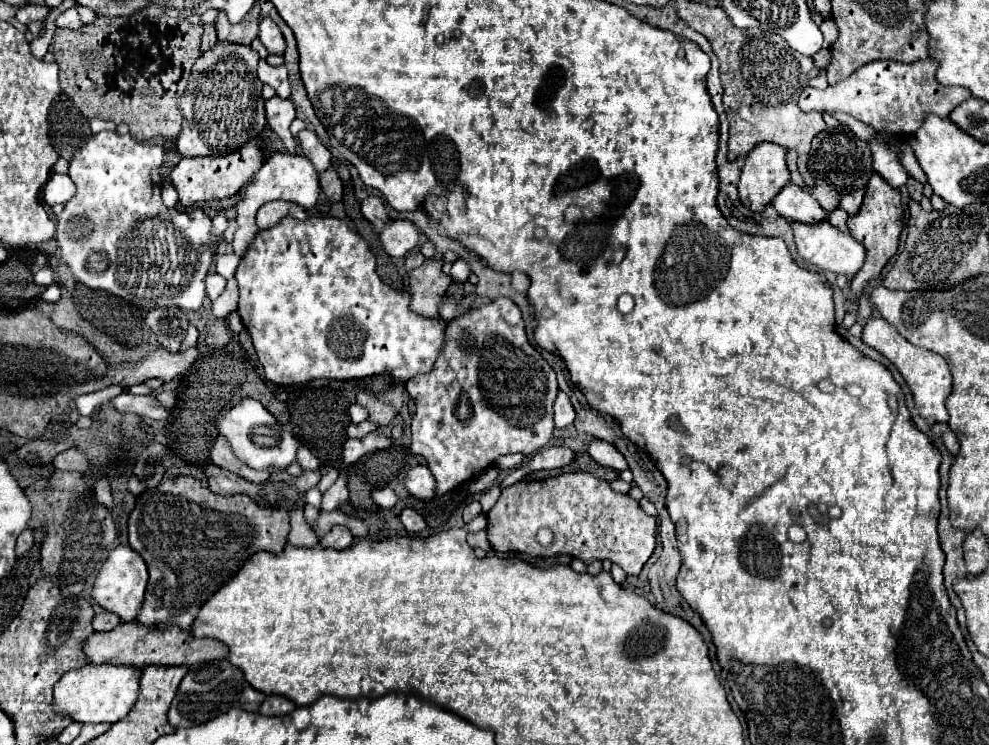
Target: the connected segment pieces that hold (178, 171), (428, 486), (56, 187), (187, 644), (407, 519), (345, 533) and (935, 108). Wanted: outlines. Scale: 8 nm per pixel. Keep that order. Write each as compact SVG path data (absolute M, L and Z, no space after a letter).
M255 138L255 142L247 142L243 150L237 150L227 158L181 158L181 162L171 172L171 184L175 186L179 202L183 206L191 206L203 200L229 198L235 196L241 190L241 186L253 178L253 174L261 168L261 164L263 164L261 140Z
M427 466L411 468L405 478L405 486L409 494L413 494L419 500L431 500L435 496L435 478Z
M53 174L49 178L49 182L45 184L45 202L49 206L55 206L55 204L65 204L67 200L71 200L75 196L77 188L75 184L71 182L71 178L67 174Z
M123 622L115 630L109 632L93 632L83 642L83 652L87 656L87 662L91 664L115 664L115 666L181 666L181 664L199 664L207 660L219 660L227 658L227 648L219 644L217 640L205 638L195 640L189 632L177 630L175 626L159 626L159 628L147 628L137 622Z
M405 508L405 510L401 512L399 518L401 518L403 526L405 526L409 532L417 532L417 530L423 530L423 528L425 528L425 520L423 520L423 516L417 514L417 512L411 510L411 508Z
M333 526L333 530L325 538L321 538L321 544L343 550L353 544L353 534L349 532L347 526Z
M925 58L913 64L903 64L895 60L875 60L851 74L847 80L827 86L825 90L817 90L807 86L799 96L799 108L801 110L839 110L845 114L851 114L853 118L861 120L863 124L891 132L897 138L911 136L923 120L923 114L937 114L941 118L947 118L949 112L965 102L971 92L961 86L943 86L935 80L937 60Z

